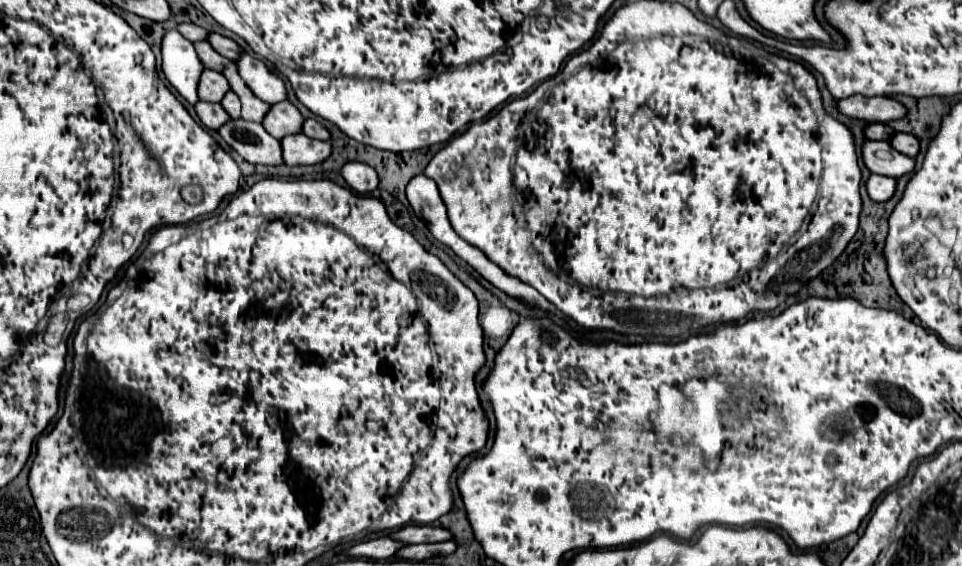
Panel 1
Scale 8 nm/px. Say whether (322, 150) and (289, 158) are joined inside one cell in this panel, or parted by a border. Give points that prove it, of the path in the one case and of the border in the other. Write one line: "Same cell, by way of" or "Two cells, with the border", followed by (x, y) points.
Same cell, by way of (305, 154)

